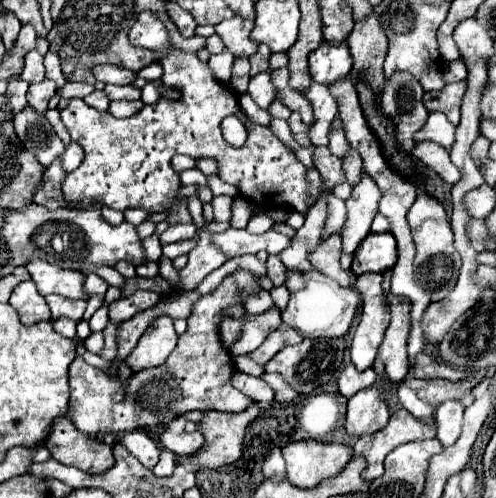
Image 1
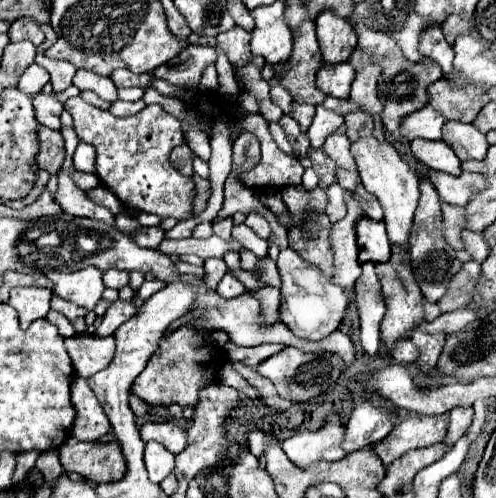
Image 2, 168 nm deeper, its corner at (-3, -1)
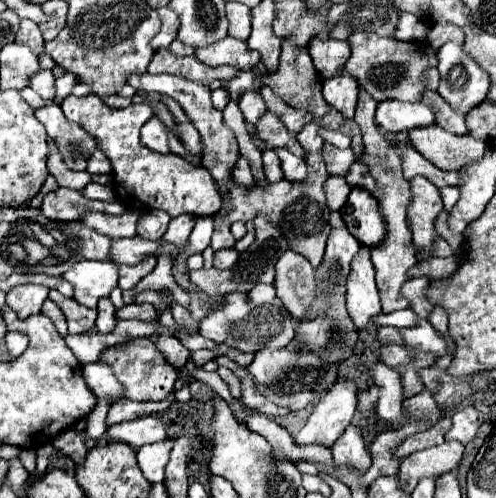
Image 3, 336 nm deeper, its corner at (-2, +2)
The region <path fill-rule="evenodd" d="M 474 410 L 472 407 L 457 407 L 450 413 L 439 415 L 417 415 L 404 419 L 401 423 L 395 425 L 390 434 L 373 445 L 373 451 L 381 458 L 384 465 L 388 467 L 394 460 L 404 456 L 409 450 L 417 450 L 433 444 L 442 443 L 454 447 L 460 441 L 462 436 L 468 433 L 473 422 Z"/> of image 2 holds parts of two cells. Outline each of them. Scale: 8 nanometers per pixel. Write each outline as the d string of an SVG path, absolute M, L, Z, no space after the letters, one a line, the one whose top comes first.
M457 407L449 413L449 425L444 444L454 447L462 436L468 433L473 422L474 410L472 407Z
M449 413L439 415L417 415L395 425L390 434L373 445L373 451L388 467L394 460L409 450L417 450L442 443L449 425Z

